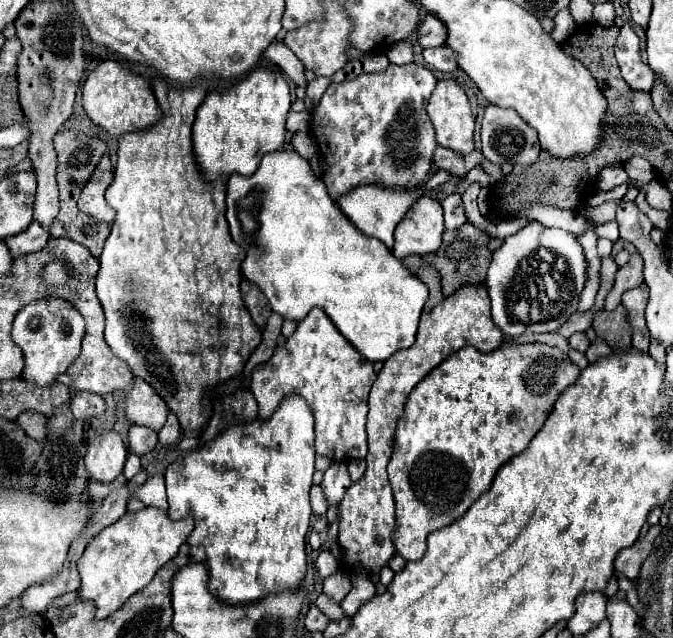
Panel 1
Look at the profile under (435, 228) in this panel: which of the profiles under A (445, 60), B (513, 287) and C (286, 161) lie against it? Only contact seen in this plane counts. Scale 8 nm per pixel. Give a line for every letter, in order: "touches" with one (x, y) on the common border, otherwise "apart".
A: apart
B: apart
C: touches (395, 255)

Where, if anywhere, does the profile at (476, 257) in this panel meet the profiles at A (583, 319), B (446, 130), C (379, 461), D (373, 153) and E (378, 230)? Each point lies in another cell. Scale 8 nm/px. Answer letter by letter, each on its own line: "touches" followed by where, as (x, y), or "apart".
A: apart
B: apart
C: touches (464, 285)
D: apart
E: apart

